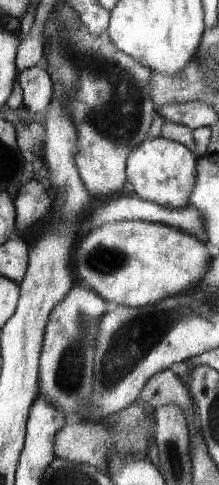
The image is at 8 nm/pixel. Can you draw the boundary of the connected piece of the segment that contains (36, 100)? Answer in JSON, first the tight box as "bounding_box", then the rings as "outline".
{"bounding_box":[17,66,54,115],"outline":[[[33,66],[18,72],[17,83],[23,92],[23,105],[33,113],[43,115],[51,103],[54,85],[42,67]]]}

